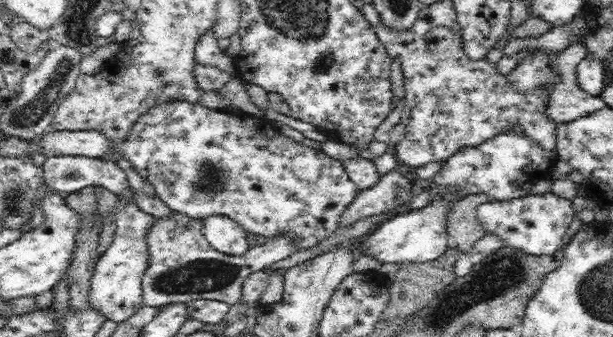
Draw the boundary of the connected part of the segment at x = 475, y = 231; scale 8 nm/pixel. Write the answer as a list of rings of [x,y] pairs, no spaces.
[[[469,195],[457,203],[449,215],[449,247],[459,254],[468,253],[473,245],[484,237],[482,227],[477,222],[477,207],[487,201],[495,201],[489,195]]]

